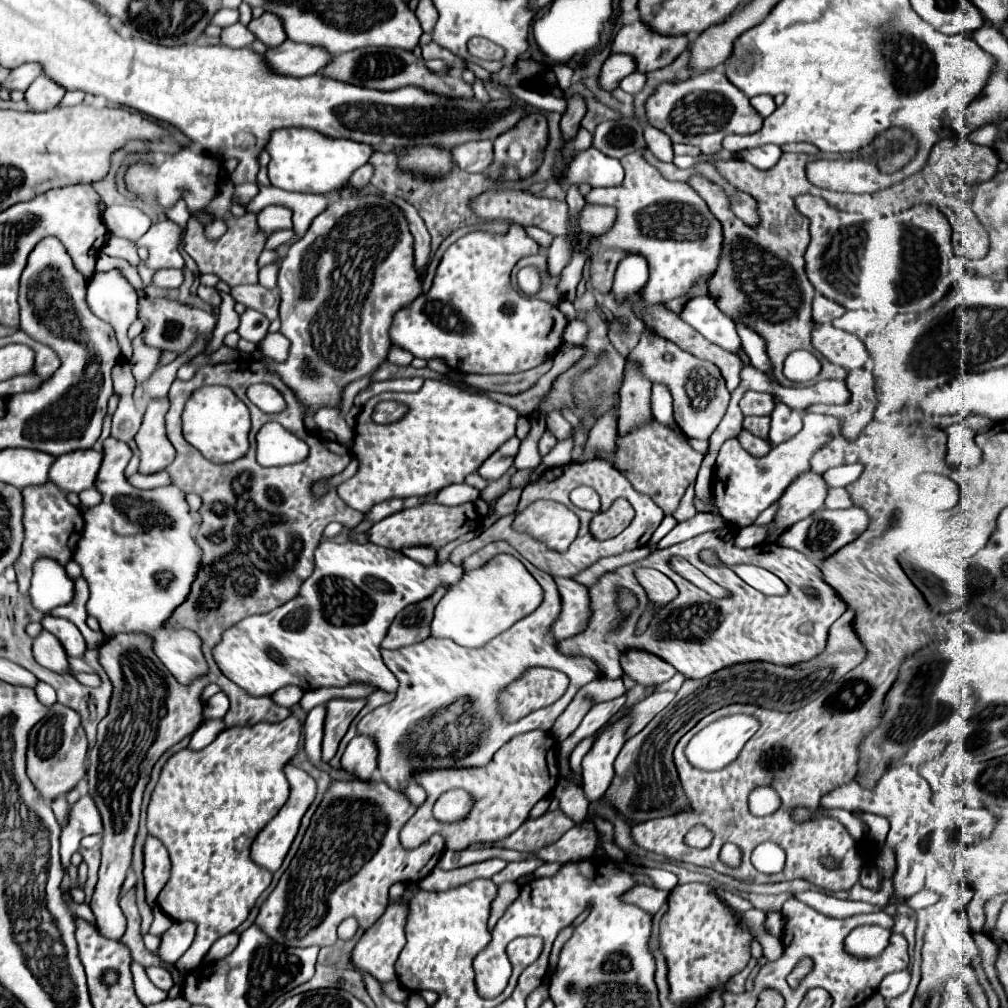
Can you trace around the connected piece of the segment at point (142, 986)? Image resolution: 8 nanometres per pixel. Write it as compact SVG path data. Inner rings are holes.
M133 961L131 973L133 973L133 979L135 979L135 991L137 991L137 997L141 999L143 1005L153 1005L153 1003L159 1003L159 1001L163 1001L163 999L167 997L167 991L157 989L157 987L149 981L145 969L143 969L139 963Z

